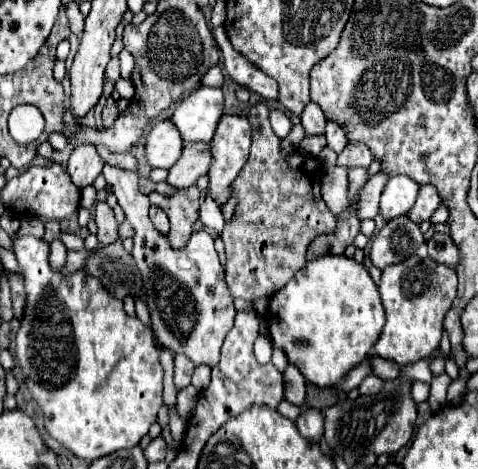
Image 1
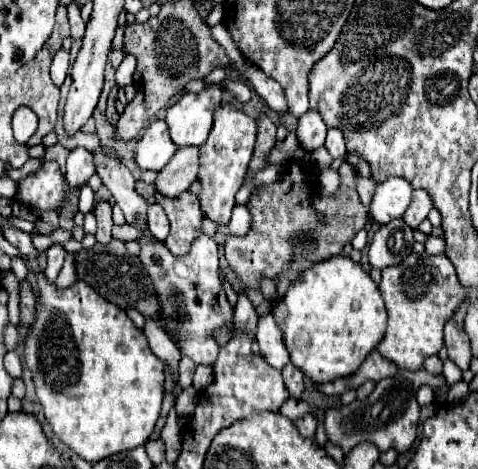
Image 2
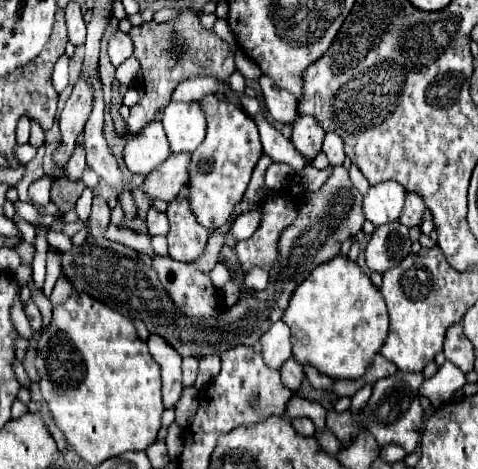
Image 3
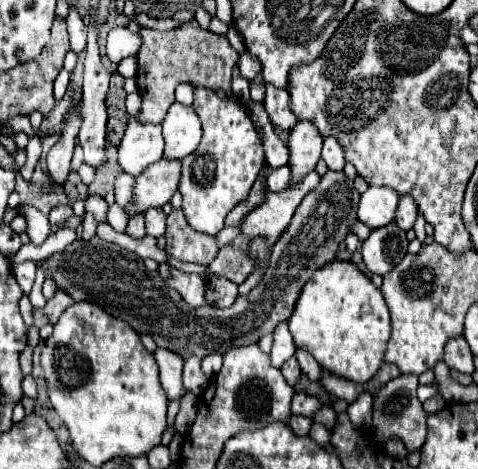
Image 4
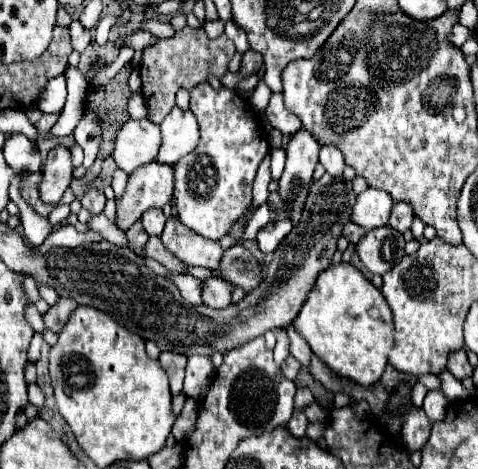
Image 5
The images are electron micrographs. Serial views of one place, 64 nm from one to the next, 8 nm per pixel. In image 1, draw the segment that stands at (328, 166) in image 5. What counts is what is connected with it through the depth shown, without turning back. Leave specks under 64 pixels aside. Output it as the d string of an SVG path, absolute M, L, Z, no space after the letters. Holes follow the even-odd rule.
M328 122L328 124L326 124L326 142L328 142L328 146L330 146L336 154L340 154L340 152L344 150L344 146L348 144L344 130L338 128L336 122Z

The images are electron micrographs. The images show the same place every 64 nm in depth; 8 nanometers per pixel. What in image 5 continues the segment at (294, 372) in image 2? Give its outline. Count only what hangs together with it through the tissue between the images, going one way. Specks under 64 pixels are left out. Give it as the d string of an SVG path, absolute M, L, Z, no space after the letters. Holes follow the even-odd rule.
M288 356L288 358L282 362L282 372L284 372L286 378L294 380L296 374L298 374L298 370L300 370L300 362L298 362L294 356Z

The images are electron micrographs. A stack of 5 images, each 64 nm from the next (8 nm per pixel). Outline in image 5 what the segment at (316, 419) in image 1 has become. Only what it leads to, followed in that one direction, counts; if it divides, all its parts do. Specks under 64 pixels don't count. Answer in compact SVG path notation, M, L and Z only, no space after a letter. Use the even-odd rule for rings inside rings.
M296 410L296 412L292 414L292 420L288 420L288 424L286 424L286 428L288 428L296 438L302 438L302 436L306 434L306 426L308 426L308 418L306 418L304 412L300 412L300 410Z

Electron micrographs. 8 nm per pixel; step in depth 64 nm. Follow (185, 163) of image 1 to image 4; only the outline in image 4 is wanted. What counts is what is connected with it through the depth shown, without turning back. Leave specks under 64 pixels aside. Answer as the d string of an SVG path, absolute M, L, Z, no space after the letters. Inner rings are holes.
M158 160L150 164L140 176L136 176L130 202L124 206L128 218L146 212L148 208L158 208L170 202L172 194L178 190L180 162L178 160Z

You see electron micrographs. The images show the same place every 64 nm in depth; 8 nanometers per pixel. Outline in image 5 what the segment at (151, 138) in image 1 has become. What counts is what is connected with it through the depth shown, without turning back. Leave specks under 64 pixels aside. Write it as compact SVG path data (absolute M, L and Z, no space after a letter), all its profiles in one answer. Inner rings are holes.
M148 118L128 120L114 140L112 158L120 170L132 174L138 166L156 160L160 150L160 128Z

